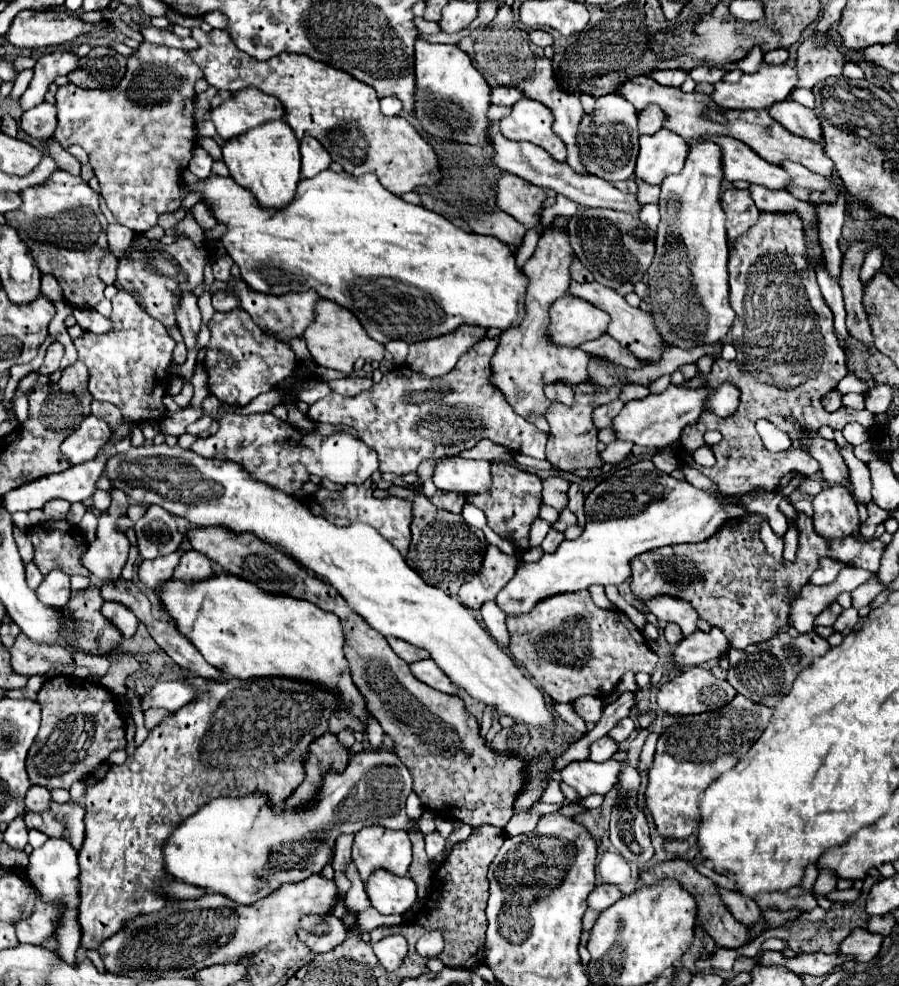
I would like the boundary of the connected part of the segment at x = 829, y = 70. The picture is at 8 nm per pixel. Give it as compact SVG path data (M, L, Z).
M832 33L824 37L826 45L820 47L816 41L818 37L812 35L798 47L798 57L796 57L796 67L800 71L798 87L812 89L818 81L840 75L846 63L844 53L840 51L840 43L834 41Z

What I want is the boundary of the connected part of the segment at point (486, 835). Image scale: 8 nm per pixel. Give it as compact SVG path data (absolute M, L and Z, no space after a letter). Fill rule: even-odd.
M480 825L472 829L472 835L460 843L450 859L434 871L432 893L426 909L418 915L418 921L434 921L436 929L442 931L444 949L438 955L448 967L474 969L482 963L482 943L486 933L486 899L488 899L488 879L486 869L494 861L498 849L502 847L506 833L492 825Z

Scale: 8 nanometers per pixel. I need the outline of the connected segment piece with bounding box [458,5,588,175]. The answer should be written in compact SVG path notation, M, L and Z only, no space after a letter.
M502 5L498 9L498 15L488 25L482 25L482 27L474 29L466 39L460 41L458 47L470 55L474 67L478 71L482 71L482 75L484 75L484 79L490 87L498 87L498 85L522 87L520 91L524 93L524 97L540 101L542 105L546 105L554 115L554 133L560 135L560 139L568 147L568 165L574 171L578 171L582 175L588 175L588 171L582 163L580 147L578 147L578 127L580 127L582 117L584 117L582 103L576 95L566 95L558 87L558 83L554 83L552 61L544 57L544 51L541 47L530 41L526 31L516 27L512 9L508 5Z

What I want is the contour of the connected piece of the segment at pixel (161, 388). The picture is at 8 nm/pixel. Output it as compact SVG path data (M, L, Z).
M120 290L111 299L112 313L110 321L114 323L114 331L106 335L84 333L74 339L78 359L88 367L90 381L88 391L98 401L108 401L120 407L124 419L128 421L144 421L148 419L148 409L160 409L164 413L162 395L167 393L169 381L168 363L176 341L168 335L166 327L146 327L148 315L140 309L137 300L127 291Z

